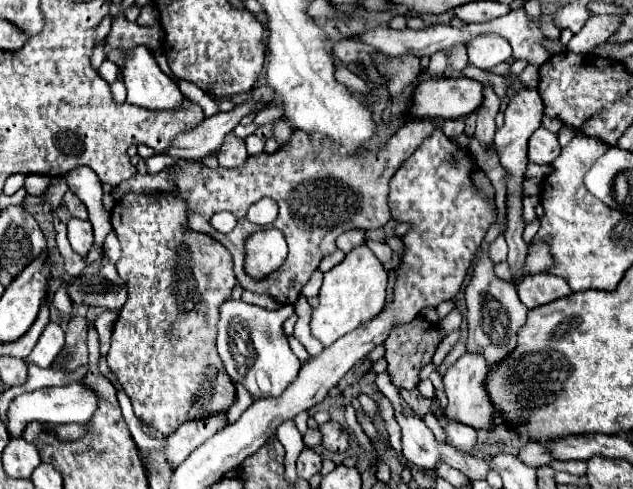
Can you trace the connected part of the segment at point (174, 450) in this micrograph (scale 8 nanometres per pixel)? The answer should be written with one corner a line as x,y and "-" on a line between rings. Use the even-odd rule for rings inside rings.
227,410
217,412
209,418
201,420
187,420
177,432
167,436
165,456
173,468
177,468
197,446
217,434
221,428
227,426

